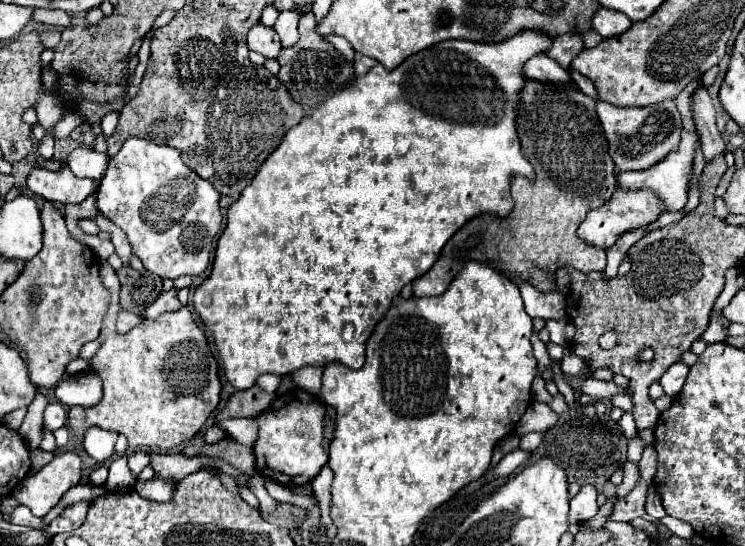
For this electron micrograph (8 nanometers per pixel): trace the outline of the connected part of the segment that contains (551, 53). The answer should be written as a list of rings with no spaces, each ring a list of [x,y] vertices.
[[[566,33],[560,37],[552,39],[550,49],[546,51],[546,55],[550,59],[556,59],[564,69],[570,69],[570,61],[582,51],[582,37],[579,33]]]

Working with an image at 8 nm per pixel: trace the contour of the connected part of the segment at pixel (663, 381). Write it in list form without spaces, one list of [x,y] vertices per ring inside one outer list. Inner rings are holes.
[[[678,361],[678,363],[670,365],[668,371],[660,377],[660,385],[662,385],[664,393],[670,395],[670,397],[678,395],[682,391],[682,387],[684,387],[684,381],[688,377],[688,371],[690,371],[690,367],[686,363],[680,363]]]

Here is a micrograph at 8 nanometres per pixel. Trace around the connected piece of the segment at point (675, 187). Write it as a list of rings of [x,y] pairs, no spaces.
[[[684,131],[682,133],[682,141],[680,141],[680,147],[670,153],[664,161],[660,161],[656,167],[652,169],[646,169],[646,171],[626,171],[626,173],[618,173],[618,187],[620,189],[626,189],[626,191],[640,191],[640,189],[650,189],[658,201],[662,201],[662,205],[666,205],[664,213],[674,213],[674,211],[680,211],[684,205],[686,205],[686,199],[688,199],[688,189],[690,189],[690,183],[688,183],[688,173],[690,173],[690,167],[694,163],[694,147],[698,143],[698,135],[696,133],[690,133],[690,131]]]

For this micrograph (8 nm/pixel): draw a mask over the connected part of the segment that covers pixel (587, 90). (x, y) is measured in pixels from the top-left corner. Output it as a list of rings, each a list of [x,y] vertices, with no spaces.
[[[570,69],[570,75],[572,75],[572,79],[578,83],[578,89],[580,89],[584,95],[588,95],[588,97],[592,97],[592,99],[598,99],[598,91],[596,91],[596,87],[592,85],[592,81],[586,81],[584,75],[580,75],[580,73],[574,71],[574,69]]]

